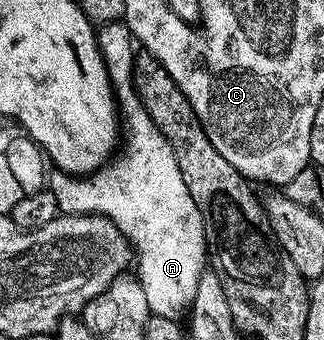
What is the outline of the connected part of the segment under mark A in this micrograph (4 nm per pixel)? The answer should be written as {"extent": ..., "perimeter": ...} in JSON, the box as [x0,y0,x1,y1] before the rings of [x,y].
{"extent":[48,20,208,321],"perimeter":[[[109,20],[107,24],[97,25],[96,31],[98,47],[102,50],[110,83],[114,85],[118,107],[124,117],[124,139],[117,155],[97,172],[79,178],[68,172],[55,171],[49,177],[48,189],[55,195],[59,213],[108,217],[130,241],[136,268],[138,264],[136,279],[143,286],[150,315],[181,321],[196,298],[200,274],[208,268],[206,221],[196,202],[192,202],[192,194],[180,174],[170,140],[164,138],[156,122],[152,122],[134,88],[135,38],[126,21]]]}

